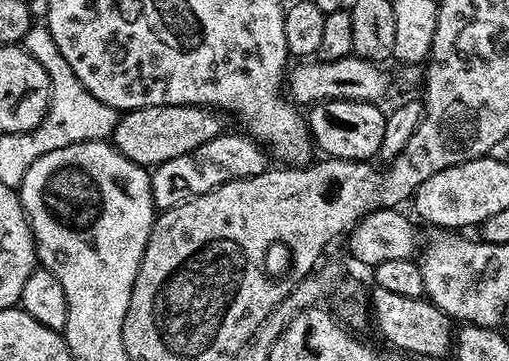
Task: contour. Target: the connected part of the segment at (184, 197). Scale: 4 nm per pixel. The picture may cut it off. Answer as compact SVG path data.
M223 133L215 140L207 140L207 144L195 148L195 152L175 156L175 160L167 160L156 166L149 175L154 207L158 211L170 210L228 182L262 174L270 165L270 155L263 149L262 143L244 133L236 133Z

